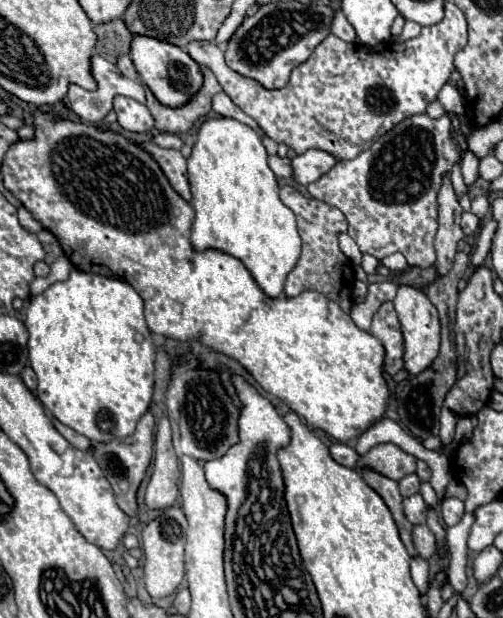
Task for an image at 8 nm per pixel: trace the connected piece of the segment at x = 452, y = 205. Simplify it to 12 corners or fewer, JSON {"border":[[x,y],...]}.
{"border":[[445,177],[439,191],[439,231],[435,269],[451,271],[463,209]]}

